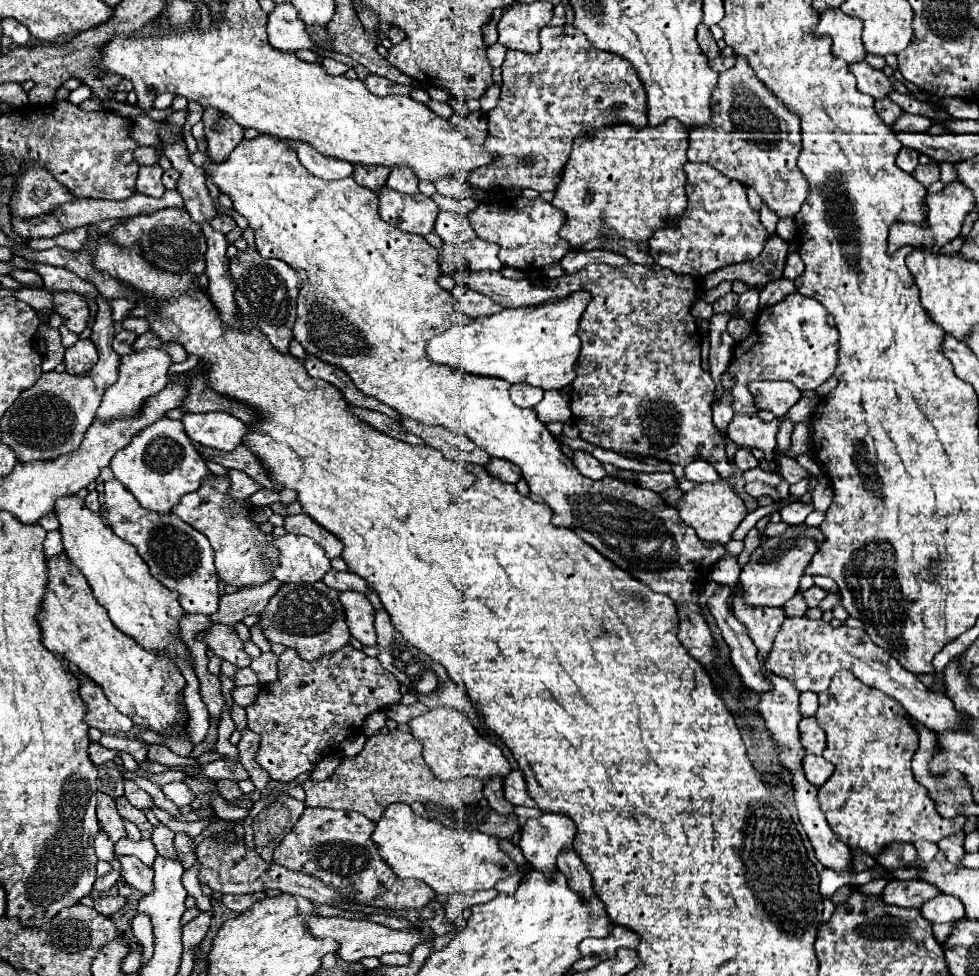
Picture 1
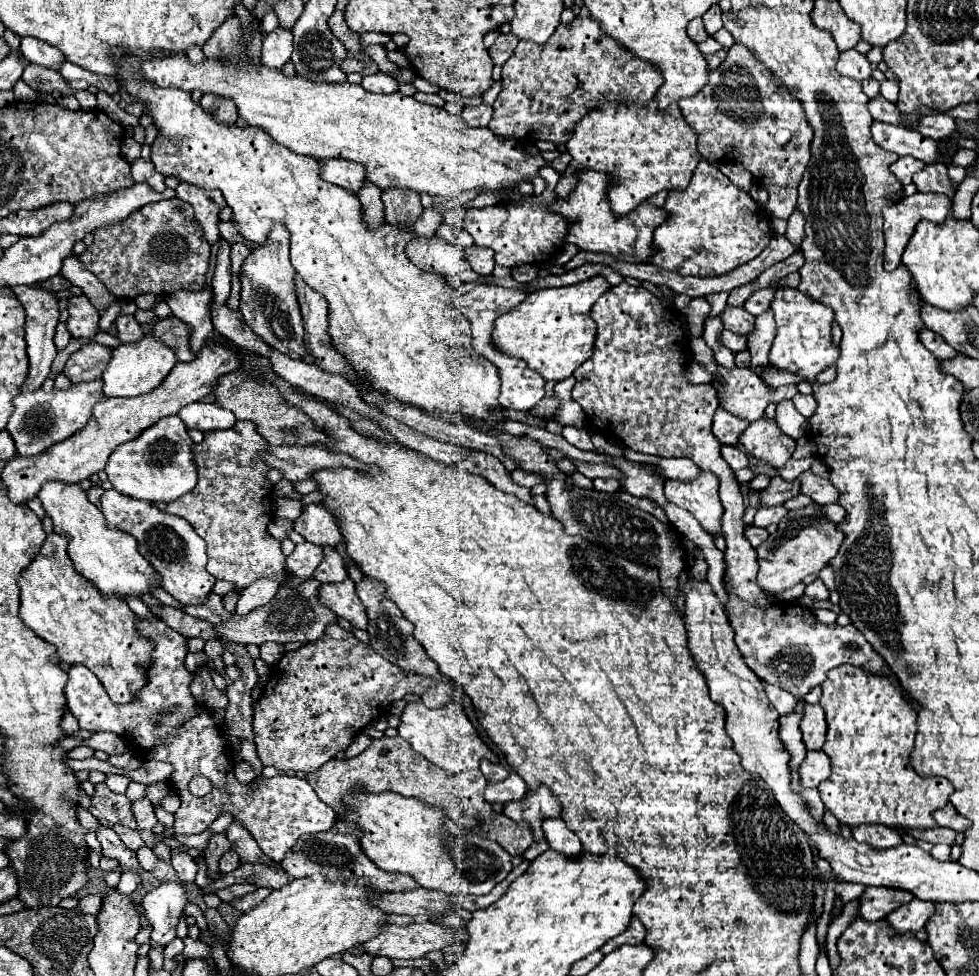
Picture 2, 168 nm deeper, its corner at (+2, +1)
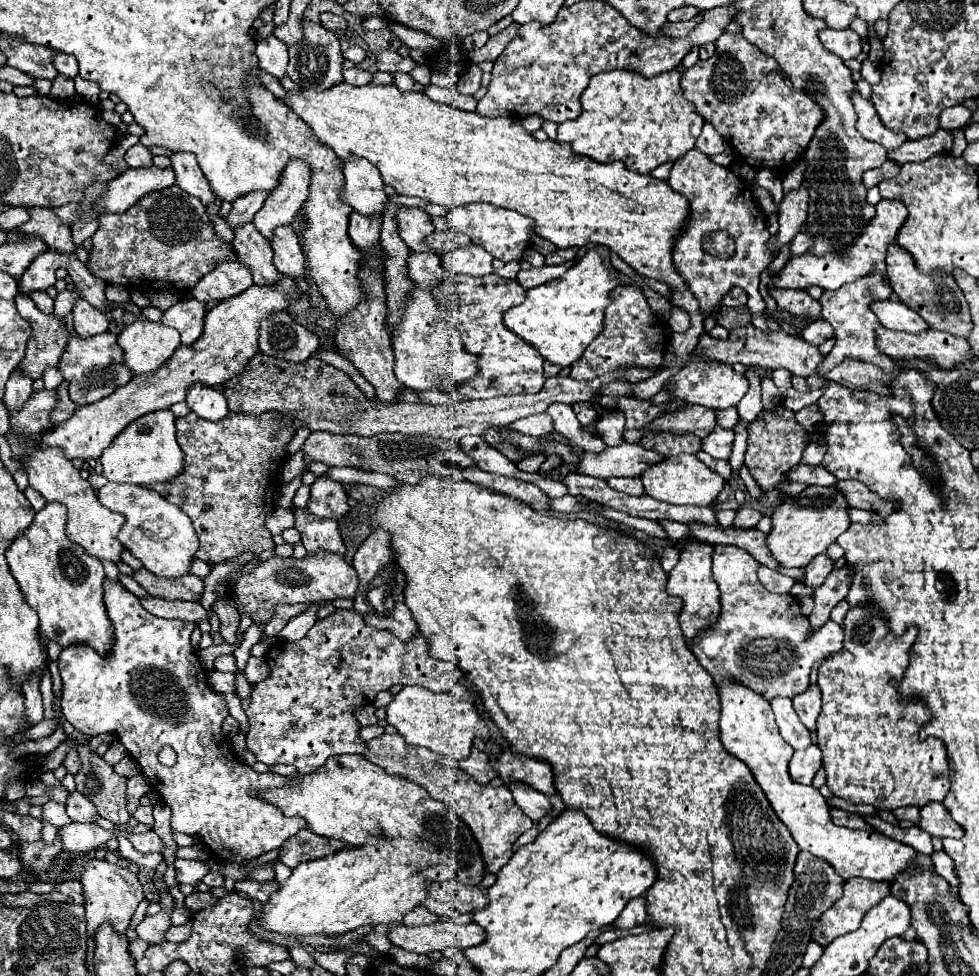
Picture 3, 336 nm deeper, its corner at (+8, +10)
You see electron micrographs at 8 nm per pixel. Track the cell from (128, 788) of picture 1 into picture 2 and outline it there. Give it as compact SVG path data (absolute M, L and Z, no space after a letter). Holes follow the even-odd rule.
M140 799L140 801L132 803L132 813L136 817L138 829L152 829L158 823L158 819L154 815L154 807L148 799Z

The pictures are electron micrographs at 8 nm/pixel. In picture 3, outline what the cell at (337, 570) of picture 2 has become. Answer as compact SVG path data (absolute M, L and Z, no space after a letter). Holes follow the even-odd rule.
M294 510L296 514L296 528L302 534L302 544L308 550L308 554L316 552L332 552L338 556L344 556L344 542L338 532L338 522L336 520L318 520L302 510Z

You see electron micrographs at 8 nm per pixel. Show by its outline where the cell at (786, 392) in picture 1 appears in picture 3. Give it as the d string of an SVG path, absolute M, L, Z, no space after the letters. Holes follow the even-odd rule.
M694 356L676 376L670 378L670 382L666 386L670 386L674 390L672 398L686 400L688 404L700 404L706 408L726 410L730 406L736 406L744 398L750 384L748 384L746 374L734 372L734 368L730 364L724 364L718 360L704 360L704 356Z

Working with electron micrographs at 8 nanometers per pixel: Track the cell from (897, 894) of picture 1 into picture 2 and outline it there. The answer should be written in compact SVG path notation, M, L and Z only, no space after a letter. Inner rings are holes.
M870 887L866 889L858 901L858 917L864 921L878 921L884 919L886 913L894 911L900 905L910 903L914 897L910 897L910 893L900 891L900 889L878 889L878 887Z

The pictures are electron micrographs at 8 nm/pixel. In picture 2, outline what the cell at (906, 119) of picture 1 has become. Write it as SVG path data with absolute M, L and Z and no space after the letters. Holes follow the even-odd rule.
M926 115L926 117L922 117L918 131L924 137L942 141L956 131L956 119L952 119L950 115Z

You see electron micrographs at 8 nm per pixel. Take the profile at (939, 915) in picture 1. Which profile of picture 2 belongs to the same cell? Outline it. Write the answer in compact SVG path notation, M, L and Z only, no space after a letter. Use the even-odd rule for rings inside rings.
M912 899L910 903L894 909L888 913L884 919L896 933L918 933L924 929L928 917L934 913L934 903L932 901L918 901Z

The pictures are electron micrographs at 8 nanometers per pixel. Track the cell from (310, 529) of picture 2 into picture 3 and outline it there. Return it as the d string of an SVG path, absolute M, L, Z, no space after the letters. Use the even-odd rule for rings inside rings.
M318 476L316 482L312 484L312 492L306 508L316 518L340 520L350 510L348 494L344 492L342 484L328 480L326 476Z

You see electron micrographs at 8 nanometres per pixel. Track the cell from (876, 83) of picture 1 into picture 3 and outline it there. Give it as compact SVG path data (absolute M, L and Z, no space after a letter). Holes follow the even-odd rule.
M826 28L826 30L820 32L818 38L820 38L820 42L824 44L826 50L840 56L842 60L856 58L862 52L862 40L850 28L846 28L846 30Z

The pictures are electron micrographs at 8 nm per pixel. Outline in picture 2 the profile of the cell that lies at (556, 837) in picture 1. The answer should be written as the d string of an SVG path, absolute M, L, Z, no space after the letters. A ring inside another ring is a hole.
M538 787L536 791L528 791L520 801L512 801L504 805L504 813L514 819L526 819L532 825L534 839L540 841L544 837L542 833L542 819L546 817L560 817L560 801L552 795L548 787Z

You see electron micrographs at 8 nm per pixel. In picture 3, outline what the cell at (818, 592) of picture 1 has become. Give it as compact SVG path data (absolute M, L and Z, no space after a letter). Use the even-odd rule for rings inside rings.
M826 554L816 556L816 560L812 560L812 564L806 566L804 584L808 588L818 588L826 580L826 576L832 572L832 568L834 568L834 562Z

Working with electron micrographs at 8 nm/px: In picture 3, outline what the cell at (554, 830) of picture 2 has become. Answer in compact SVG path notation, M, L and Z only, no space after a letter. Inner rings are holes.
M516 784L510 792L512 792L516 804L522 808L522 812L526 812L526 816L530 816L534 822L540 822L544 816L548 816L552 812L552 804L550 804L548 796L536 792L524 784Z

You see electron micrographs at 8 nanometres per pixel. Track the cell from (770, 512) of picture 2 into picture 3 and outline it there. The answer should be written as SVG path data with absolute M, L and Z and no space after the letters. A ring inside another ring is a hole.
M744 506L744 508L738 510L738 514L736 514L736 518L734 518L734 526L736 526L736 528L754 528L754 526L760 522L762 516L764 516L764 514L762 514L760 510L754 510L754 508Z

